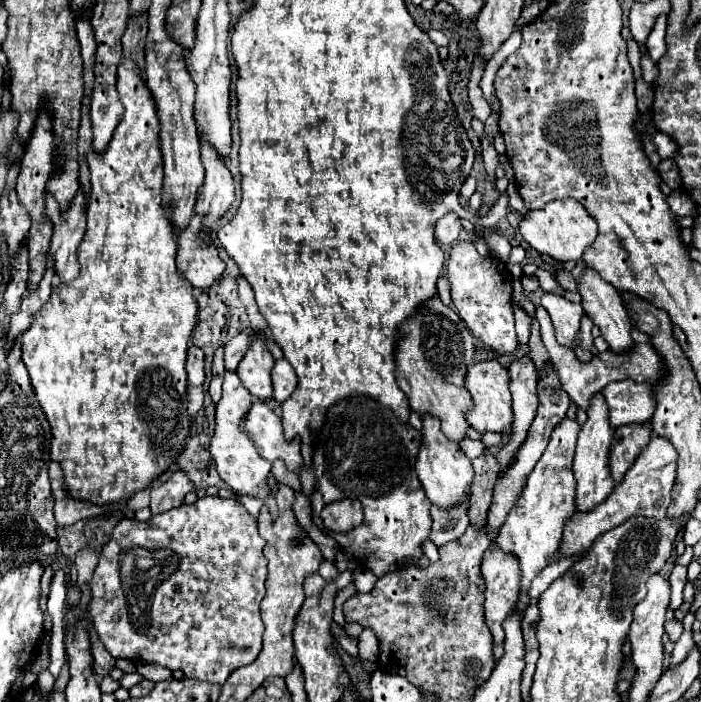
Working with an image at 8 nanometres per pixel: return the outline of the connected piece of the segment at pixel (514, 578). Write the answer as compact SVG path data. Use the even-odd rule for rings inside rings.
M491 545L483 555L481 573L483 573L485 585L487 585L487 589L485 589L485 623L491 629L493 643L499 645L499 643L503 643L503 621L507 619L511 609L515 607L517 595L519 595L519 589L521 589L519 561L515 559L515 555L501 551L497 545Z

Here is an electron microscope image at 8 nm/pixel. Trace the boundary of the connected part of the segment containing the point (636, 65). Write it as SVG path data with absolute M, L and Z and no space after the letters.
M629 39L627 47L629 47L629 61L631 61L631 67L635 71L635 77L641 77L641 51L639 51L639 45L637 45L637 41Z

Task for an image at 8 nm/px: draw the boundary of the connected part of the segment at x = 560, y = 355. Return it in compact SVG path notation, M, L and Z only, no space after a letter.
M537 307L537 319L541 323L541 337L543 337L543 343L549 351L549 357L551 357L551 363L557 367L559 371L559 381L563 385L563 389L569 393L571 401L581 407L581 409L587 409L589 407L589 399L601 391L605 385L613 383L613 381L623 381L623 379L631 379L635 383L641 383L641 381L651 381L655 383L657 379L661 379L663 375L663 363L659 361L659 355L655 355L655 349L649 345L649 343L635 343L629 351L625 353L615 353L611 349L595 355L589 363L583 363L575 357L573 349L571 347L561 347L555 339L555 329L553 325L549 323L549 313L543 309L543 307Z

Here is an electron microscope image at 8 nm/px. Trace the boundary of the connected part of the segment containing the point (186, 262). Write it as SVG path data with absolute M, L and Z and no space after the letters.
M193 213L189 225L177 235L177 267L191 281L193 287L207 291L225 271L225 263L219 257L213 241L201 239L203 215Z

